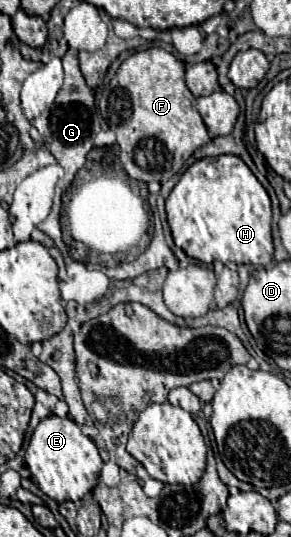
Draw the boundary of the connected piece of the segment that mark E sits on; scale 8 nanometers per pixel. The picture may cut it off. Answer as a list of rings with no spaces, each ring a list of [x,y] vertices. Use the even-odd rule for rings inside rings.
[[[49,415],[37,425],[31,435],[29,447],[25,451],[25,465],[45,495],[59,503],[67,499],[77,503],[97,485],[103,461],[93,439],[83,435],[81,427],[73,423],[73,419]]]

